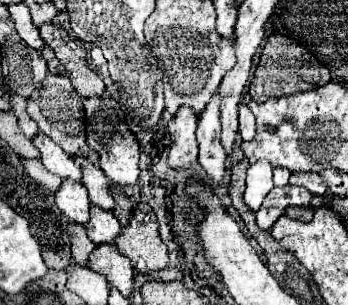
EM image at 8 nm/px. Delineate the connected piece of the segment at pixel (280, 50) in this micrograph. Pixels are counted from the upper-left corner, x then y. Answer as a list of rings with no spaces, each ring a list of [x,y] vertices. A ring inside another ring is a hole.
[[[270,35],[262,49],[260,63],[254,71],[254,79],[250,83],[248,93],[254,101],[262,103],[270,97],[286,97],[300,91],[312,91],[326,85],[328,81],[330,73],[326,71],[326,67],[322,67],[322,63],[318,63],[318,59],[310,51],[306,51],[306,47],[286,35]]]

